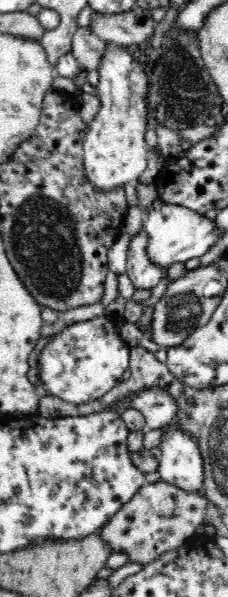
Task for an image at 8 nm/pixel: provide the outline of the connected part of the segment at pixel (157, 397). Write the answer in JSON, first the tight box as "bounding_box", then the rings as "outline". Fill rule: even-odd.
{"bounding_box":[103,385,180,431],"outline":[[[153,385],[153,387],[141,387],[139,391],[131,391],[103,410],[113,412],[135,408],[141,411],[146,419],[146,431],[151,431],[169,425],[177,417],[180,409],[175,398],[162,387]]]}

